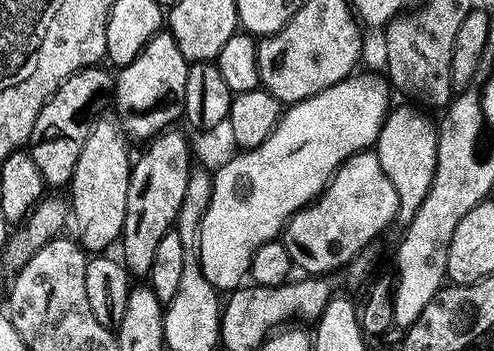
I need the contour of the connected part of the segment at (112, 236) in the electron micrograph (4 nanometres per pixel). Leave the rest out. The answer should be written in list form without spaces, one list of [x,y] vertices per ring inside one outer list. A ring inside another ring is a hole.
[[[100,120],[91,125],[91,132],[82,158],[78,158],[78,170],[70,185],[70,212],[74,224],[80,227],[79,243],[88,254],[107,253],[112,243],[124,235],[126,226],[126,202],[130,198],[130,178],[133,157],[128,157],[128,144],[121,125],[112,120]]]

